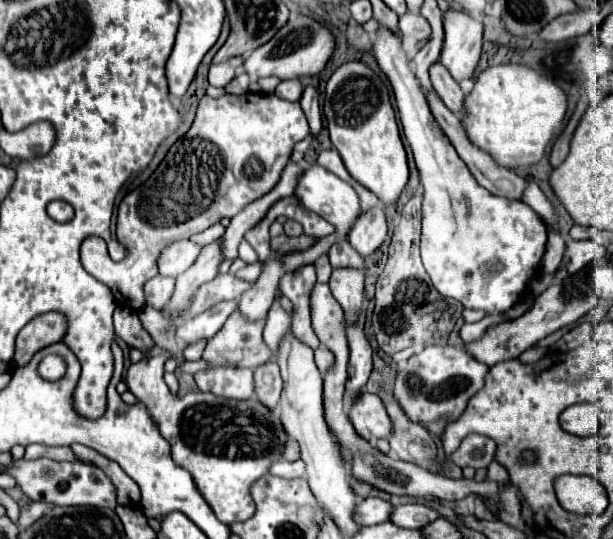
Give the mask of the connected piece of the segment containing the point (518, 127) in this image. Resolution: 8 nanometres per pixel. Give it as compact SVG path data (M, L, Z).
M496 65L482 71L476 79L474 89L464 99L464 113L462 125L466 137L482 151L486 151L500 167L516 169L524 165L538 163L544 157L544 149L552 139L554 129L560 125L566 113L566 93L548 77L538 75L534 69L526 65Z

